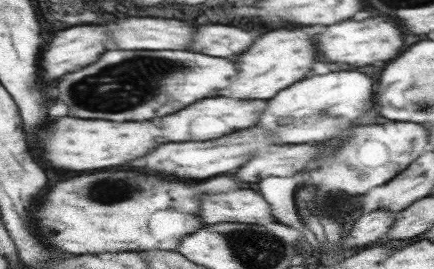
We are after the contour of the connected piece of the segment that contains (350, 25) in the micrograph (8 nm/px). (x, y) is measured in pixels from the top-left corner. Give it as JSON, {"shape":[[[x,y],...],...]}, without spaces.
{"shape":[[[377,16],[377,18],[367,18],[361,22],[355,20],[343,20],[339,24],[325,26],[323,32],[317,34],[315,48],[319,52],[321,60],[327,62],[339,62],[339,64],[351,64],[351,66],[367,66],[373,62],[385,62],[399,55],[403,50],[403,38],[405,34],[397,26],[395,20],[387,16]]]}

